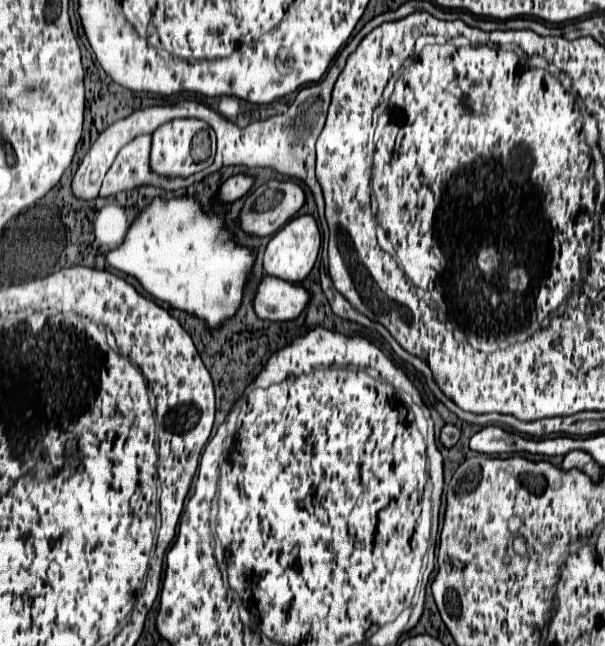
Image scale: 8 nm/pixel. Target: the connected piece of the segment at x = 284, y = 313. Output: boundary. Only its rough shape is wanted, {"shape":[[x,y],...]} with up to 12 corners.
{"shape":[[267,275],[257,287],[255,313],[291,321],[311,295],[305,287]]}

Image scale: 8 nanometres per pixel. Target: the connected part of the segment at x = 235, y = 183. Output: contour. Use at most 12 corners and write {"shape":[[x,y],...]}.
{"shape":[[239,173],[221,185],[217,199],[233,203],[247,195],[255,179]]}

